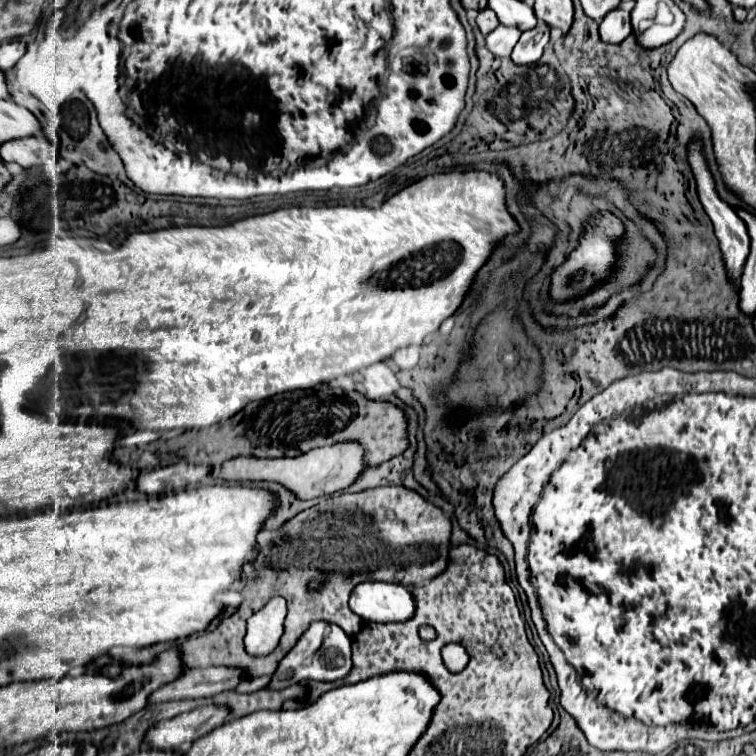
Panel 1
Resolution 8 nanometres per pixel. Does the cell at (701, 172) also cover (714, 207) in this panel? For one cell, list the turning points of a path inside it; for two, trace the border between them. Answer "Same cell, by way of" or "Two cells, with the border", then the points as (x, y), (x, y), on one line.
Same cell, by way of (706, 202)

